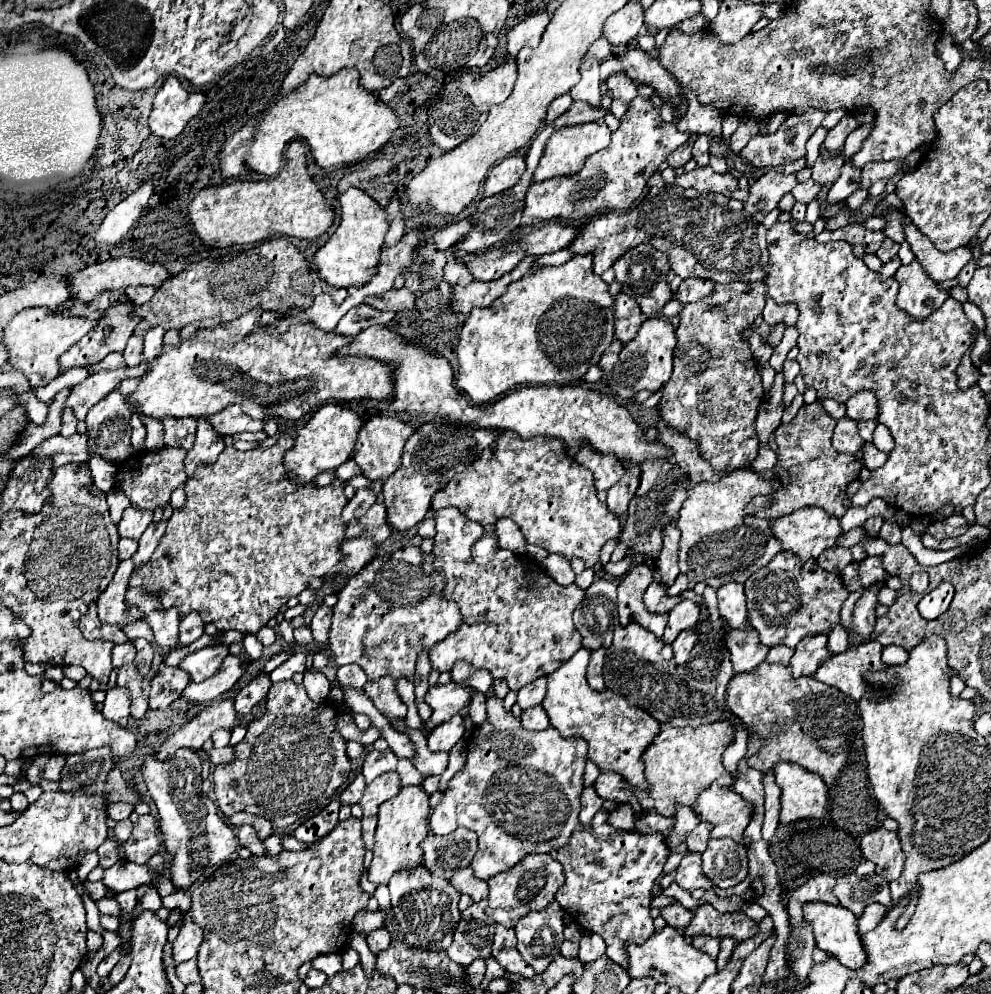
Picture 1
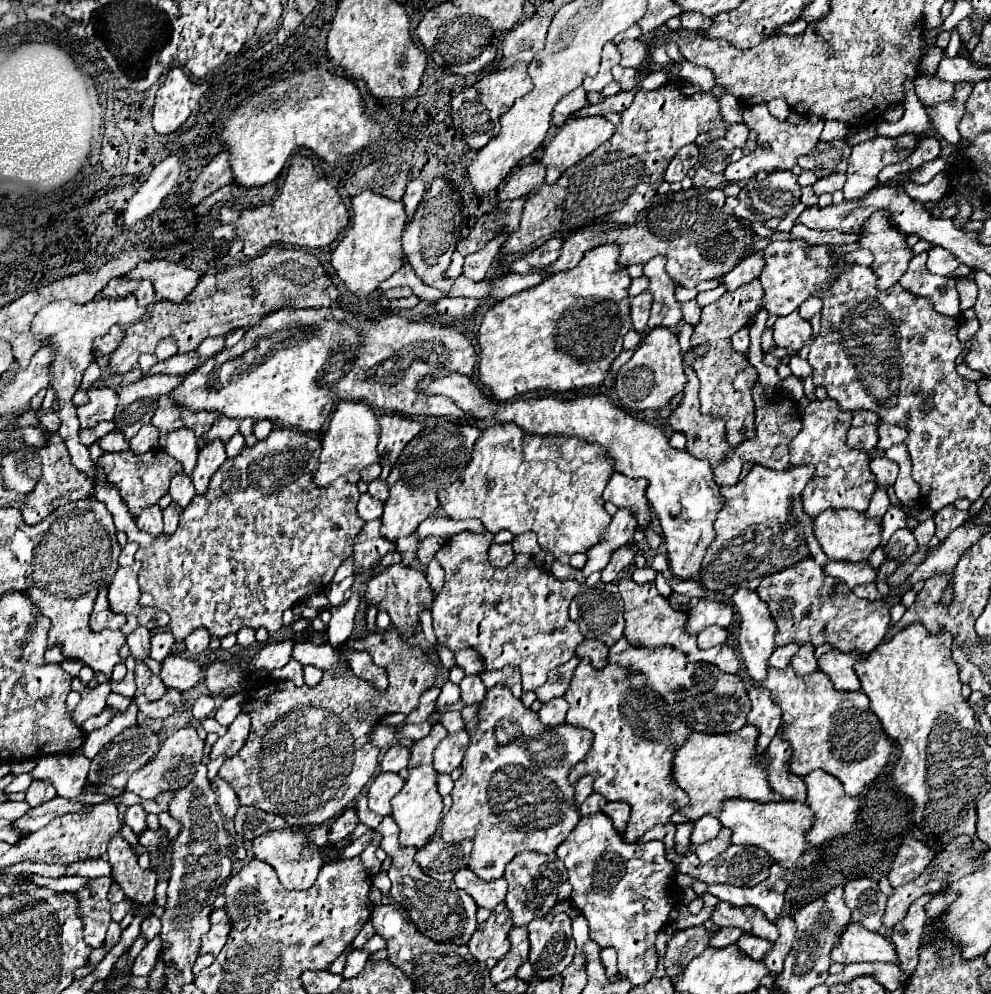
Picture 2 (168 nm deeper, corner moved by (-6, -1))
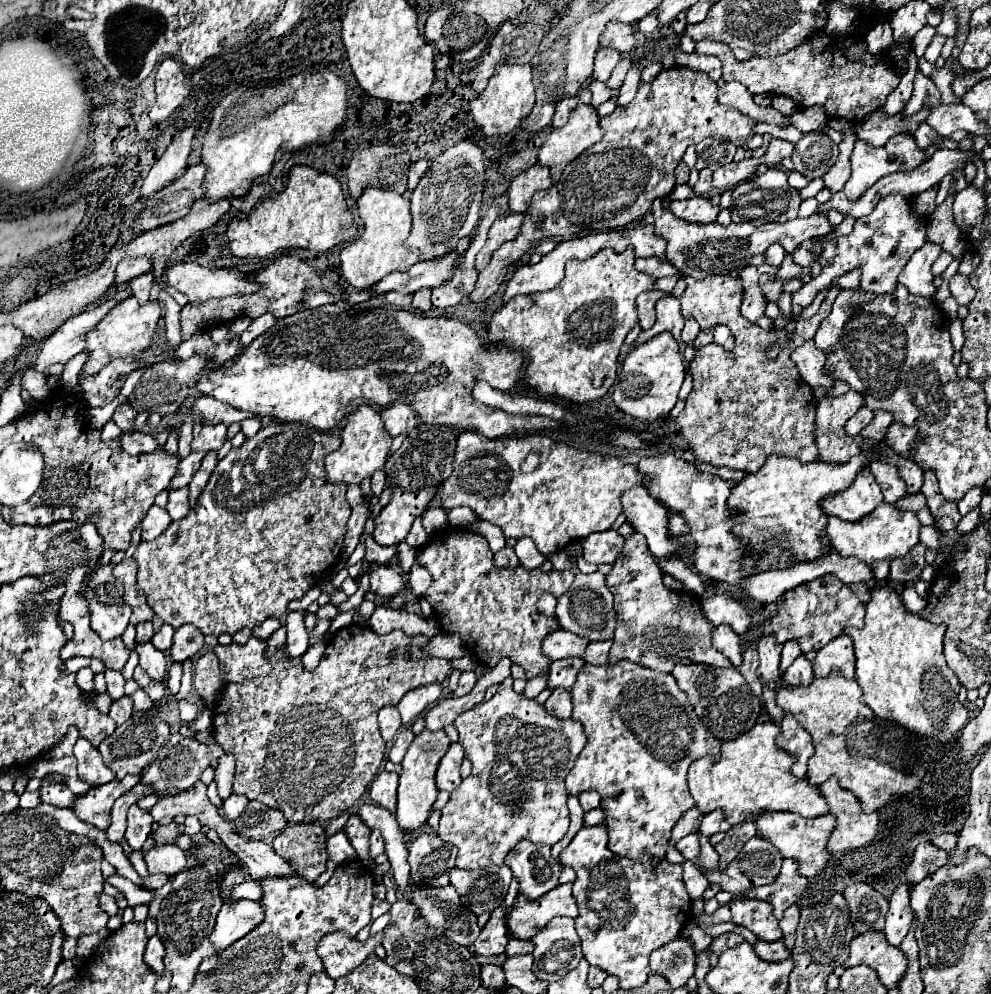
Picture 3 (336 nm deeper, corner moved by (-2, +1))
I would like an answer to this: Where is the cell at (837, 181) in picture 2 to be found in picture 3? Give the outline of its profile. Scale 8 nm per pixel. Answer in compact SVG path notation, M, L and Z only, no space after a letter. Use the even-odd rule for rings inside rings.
M834 117L834 119L828 121L828 125L832 129L842 129L844 131L844 141L838 145L840 147L840 157L830 167L830 171L822 177L824 179L824 187L830 189L832 193L836 193L836 191L842 191L844 183L850 177L850 153L852 153L852 145L856 141L856 135L854 135L854 131L852 131L852 127L850 127L848 121L840 121L840 119Z

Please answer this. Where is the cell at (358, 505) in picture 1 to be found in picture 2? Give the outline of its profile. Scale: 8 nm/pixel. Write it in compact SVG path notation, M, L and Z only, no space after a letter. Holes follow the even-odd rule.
M374 479L370 485L368 485L368 493L380 501L386 501L388 499L388 485L386 481L382 479Z

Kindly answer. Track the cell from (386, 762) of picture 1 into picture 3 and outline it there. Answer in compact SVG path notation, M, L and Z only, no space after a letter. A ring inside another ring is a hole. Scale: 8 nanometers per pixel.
M402 729L402 731L398 733L398 737L396 737L390 753L388 753L388 759L390 759L392 763L400 763L402 757L404 757L404 753L406 753L406 749L408 749L408 745L412 743L412 739L414 739L414 733L412 733L410 729Z

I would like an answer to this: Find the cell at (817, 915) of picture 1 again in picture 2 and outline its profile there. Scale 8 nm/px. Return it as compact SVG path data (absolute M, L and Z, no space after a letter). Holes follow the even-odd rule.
M850 923L840 937L840 945L832 951L832 961L850 965L862 961L898 961L894 943L874 931L866 931L860 923Z

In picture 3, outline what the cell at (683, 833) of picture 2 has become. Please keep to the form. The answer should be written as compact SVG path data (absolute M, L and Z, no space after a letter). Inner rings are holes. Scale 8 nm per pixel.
M692 833L692 835L686 835L684 839L680 839L678 843L676 843L676 849L684 855L684 859L688 859L688 861L694 861L696 857L698 857L698 853L700 853L700 843L698 843L698 835L696 833Z

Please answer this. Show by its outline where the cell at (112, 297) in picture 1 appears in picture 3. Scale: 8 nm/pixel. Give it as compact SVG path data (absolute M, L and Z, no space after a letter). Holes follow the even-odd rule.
M148 259L122 261L122 263L118 263L118 269L116 269L116 283L124 285L124 283L128 283L148 271L152 271L152 261L148 261Z

